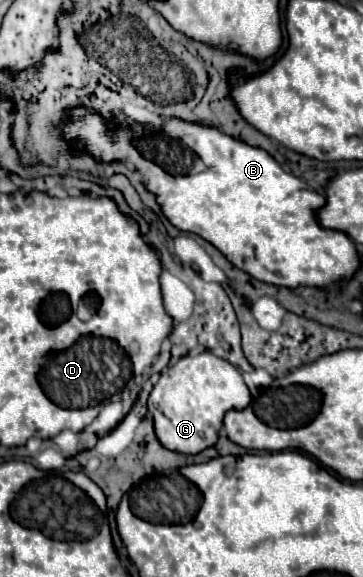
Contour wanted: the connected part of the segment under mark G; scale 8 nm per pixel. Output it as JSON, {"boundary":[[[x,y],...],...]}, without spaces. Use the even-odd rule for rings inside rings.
{"boundary":[[[192,353],[192,355],[184,355],[176,365],[166,367],[162,371],[160,381],[154,385],[148,397],[148,411],[154,417],[156,437],[166,449],[186,453],[186,455],[196,455],[202,449],[212,447],[216,443],[224,413],[230,409],[244,409],[248,403],[250,403],[250,391],[242,379],[242,373],[234,365],[210,353]]]}

